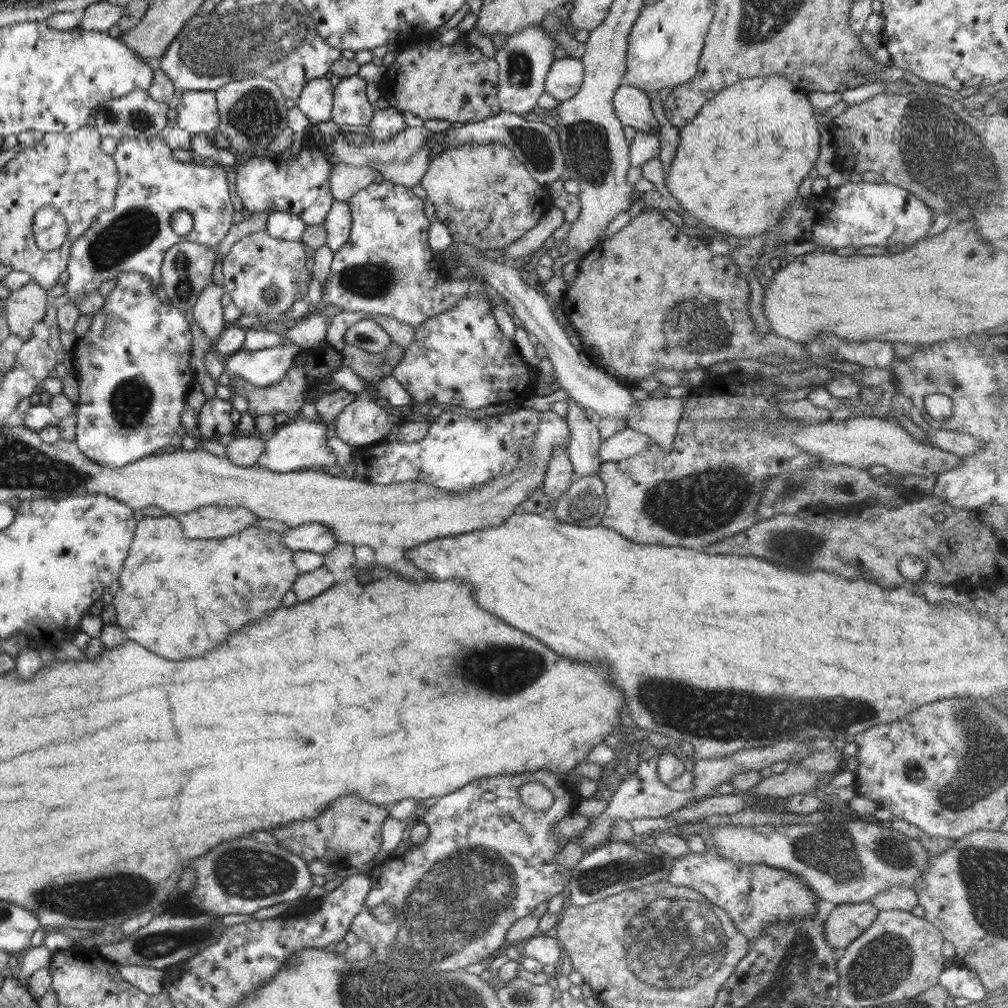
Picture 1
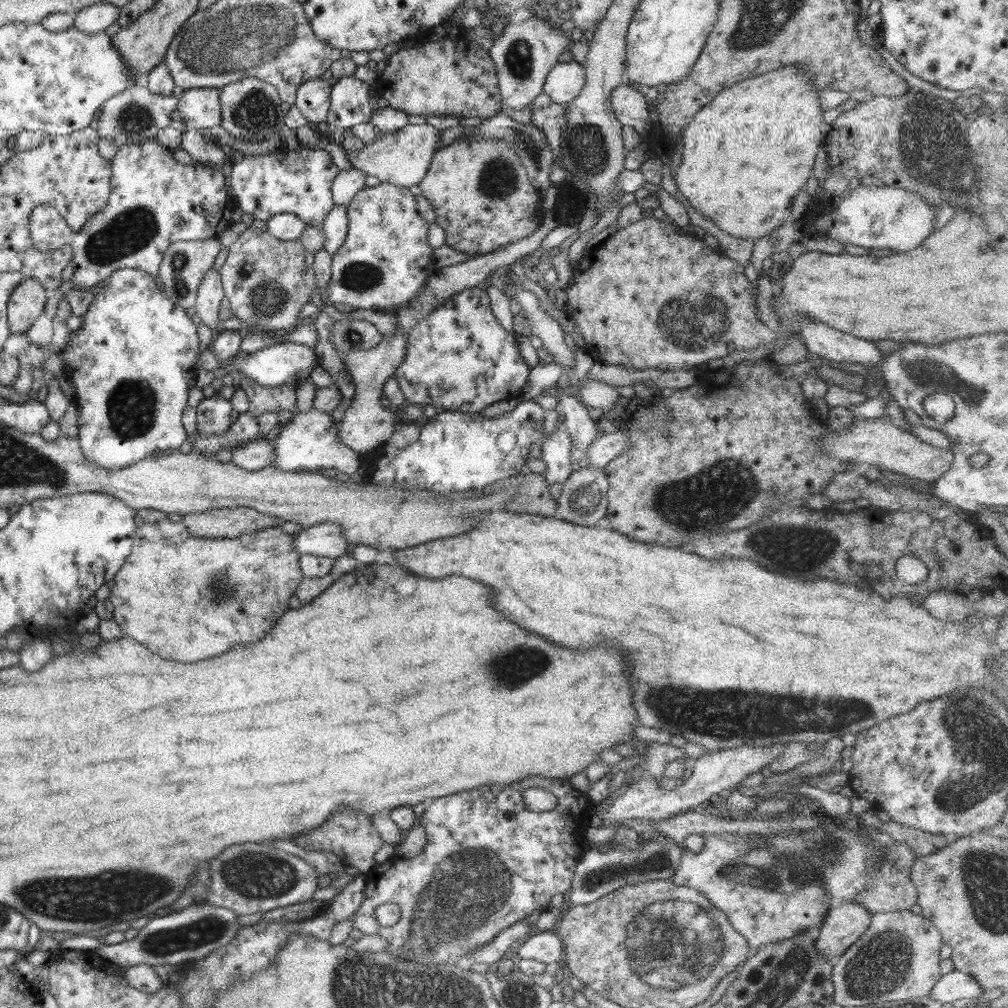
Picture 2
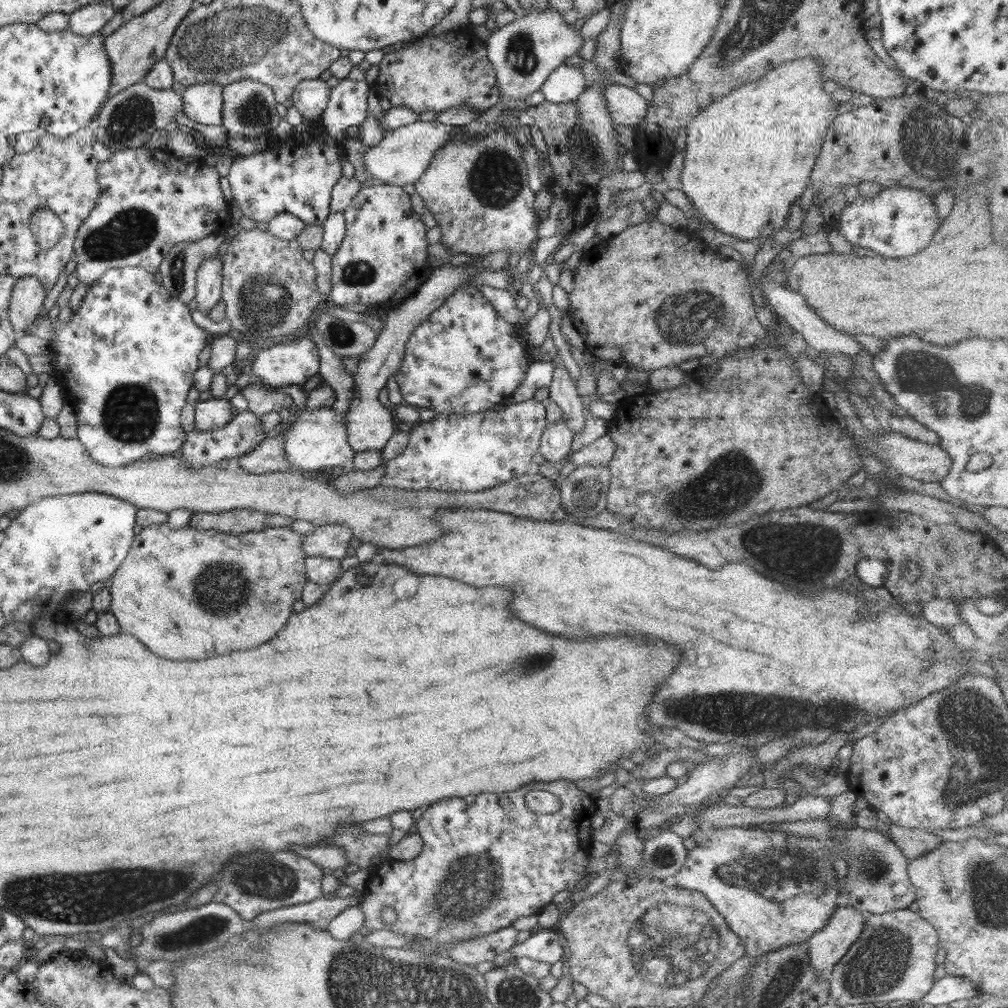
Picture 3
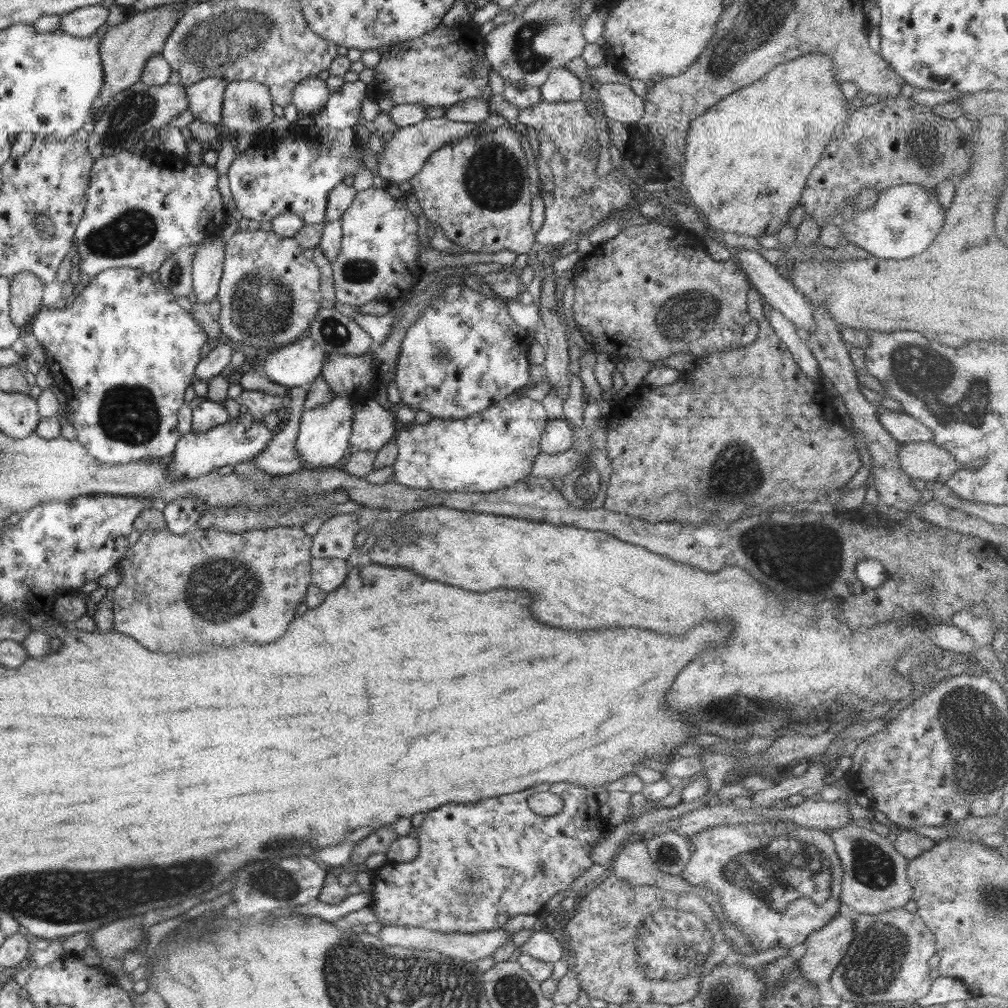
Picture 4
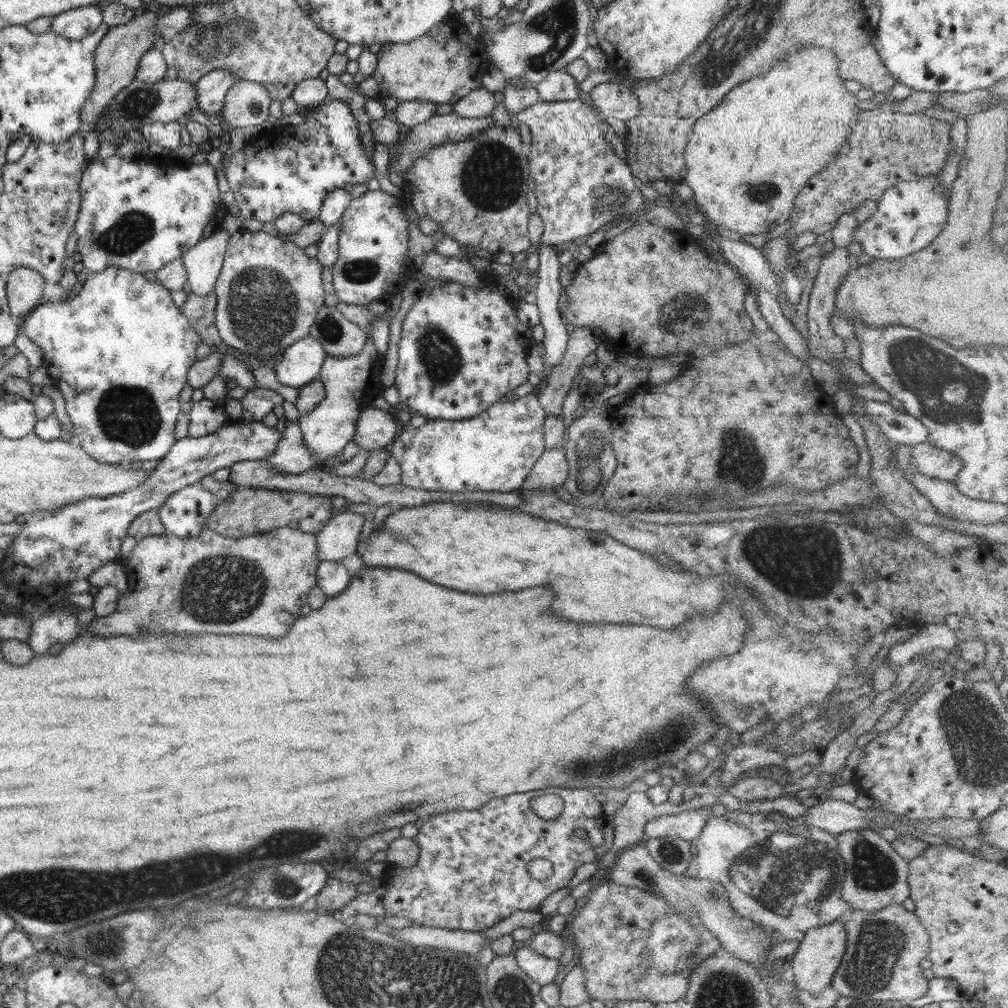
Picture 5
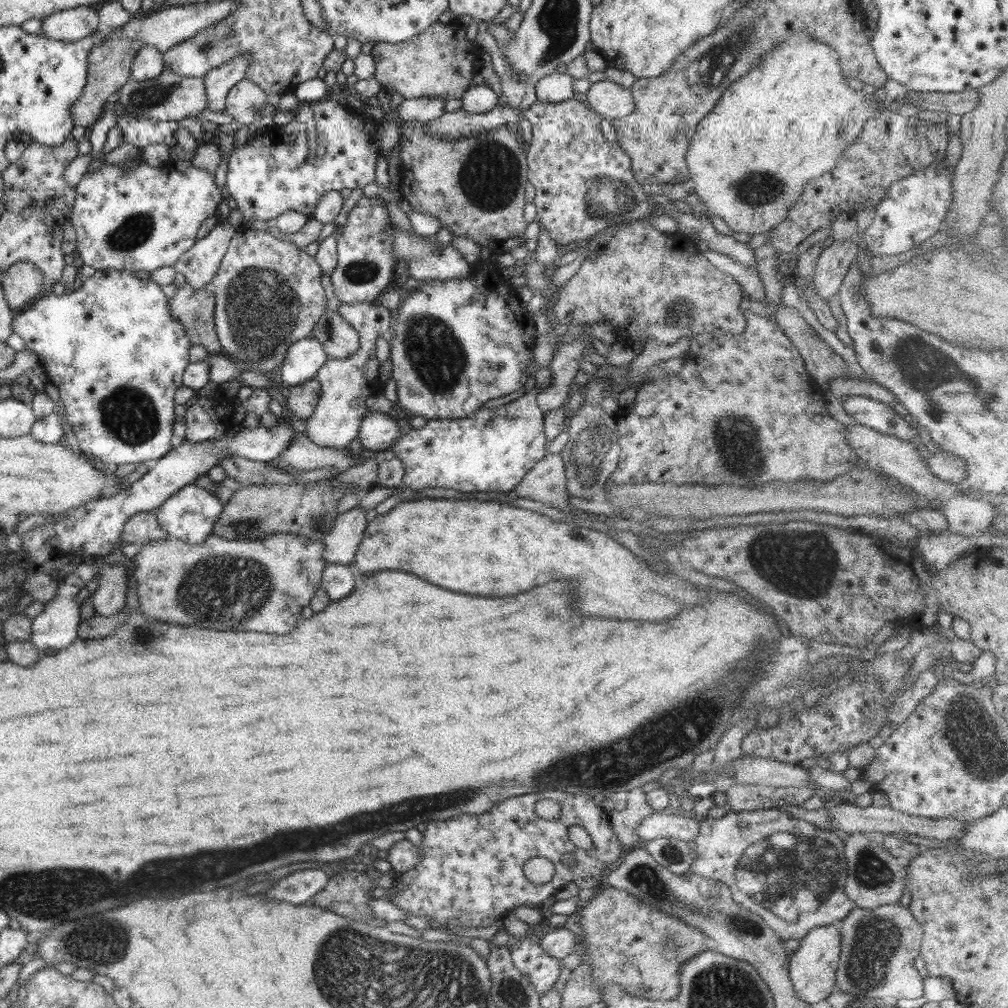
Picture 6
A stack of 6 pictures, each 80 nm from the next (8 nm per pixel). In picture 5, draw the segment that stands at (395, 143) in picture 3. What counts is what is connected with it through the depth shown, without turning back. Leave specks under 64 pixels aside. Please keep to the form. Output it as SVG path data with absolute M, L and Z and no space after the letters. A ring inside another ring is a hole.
M456 113L434 115L427 121L408 128L408 135L404 145L394 163L394 172L400 176L412 168L416 157L428 149L442 143L455 143L457 140L466 140L478 134L483 128L494 124L492 115L484 118L466 118Z

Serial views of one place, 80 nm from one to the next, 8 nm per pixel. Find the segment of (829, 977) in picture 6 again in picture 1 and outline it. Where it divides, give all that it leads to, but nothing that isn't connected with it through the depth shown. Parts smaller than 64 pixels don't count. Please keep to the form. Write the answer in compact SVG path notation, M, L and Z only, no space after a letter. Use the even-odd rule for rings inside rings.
M870 901L838 905L825 921L828 945L839 951L846 949L872 924L879 912Z

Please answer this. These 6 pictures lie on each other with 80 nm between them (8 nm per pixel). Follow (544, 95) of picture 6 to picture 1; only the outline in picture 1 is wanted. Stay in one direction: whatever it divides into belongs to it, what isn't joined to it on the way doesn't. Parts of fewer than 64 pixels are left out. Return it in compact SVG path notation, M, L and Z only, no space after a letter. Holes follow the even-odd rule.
M570 56L556 59L545 78L545 92L560 103L568 100L580 90L583 74L581 59Z

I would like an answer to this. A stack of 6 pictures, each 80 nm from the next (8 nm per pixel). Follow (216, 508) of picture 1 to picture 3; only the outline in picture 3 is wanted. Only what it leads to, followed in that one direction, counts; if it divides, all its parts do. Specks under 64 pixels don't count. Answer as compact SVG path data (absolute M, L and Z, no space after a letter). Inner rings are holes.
M235 508L219 513L193 513L189 526L204 530L216 529L236 536L240 533L258 532L267 528L290 527L292 522L293 520L287 516Z

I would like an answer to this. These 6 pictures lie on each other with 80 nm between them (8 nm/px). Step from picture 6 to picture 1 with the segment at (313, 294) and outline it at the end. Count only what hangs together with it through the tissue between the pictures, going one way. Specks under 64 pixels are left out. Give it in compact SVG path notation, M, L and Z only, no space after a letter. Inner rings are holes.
M266 231L250 233L236 242L224 258L222 287L244 315L261 316L268 323L278 322L284 312L308 292L313 274L306 269L306 262L306 252L300 241L278 240Z

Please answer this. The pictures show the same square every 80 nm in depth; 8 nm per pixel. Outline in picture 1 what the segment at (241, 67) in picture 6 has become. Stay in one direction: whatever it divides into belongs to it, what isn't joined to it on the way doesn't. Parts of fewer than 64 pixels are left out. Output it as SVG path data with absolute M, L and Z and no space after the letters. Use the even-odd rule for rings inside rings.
M183 91L174 107L178 112L177 126L193 134L216 134L219 114L214 91Z

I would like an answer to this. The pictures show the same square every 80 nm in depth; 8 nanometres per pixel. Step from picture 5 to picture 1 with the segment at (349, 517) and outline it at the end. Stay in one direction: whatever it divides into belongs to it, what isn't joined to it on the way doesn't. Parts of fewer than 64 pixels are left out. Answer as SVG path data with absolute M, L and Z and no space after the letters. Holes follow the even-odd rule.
M306 523L281 534L283 543L293 551L305 550L316 554L328 554L336 548L337 540L331 530L320 523Z

